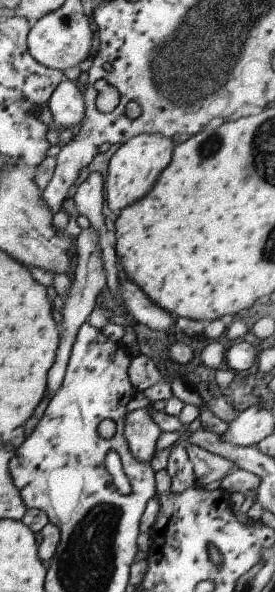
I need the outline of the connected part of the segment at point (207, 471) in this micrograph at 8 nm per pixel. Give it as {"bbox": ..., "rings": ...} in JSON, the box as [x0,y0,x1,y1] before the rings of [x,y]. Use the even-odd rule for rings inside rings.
{"bbox":[181,442,232,485],"rings":[[[190,442],[181,443],[186,450],[189,461],[193,464],[194,484],[206,485],[210,482],[222,480],[228,470],[232,470],[232,462],[217,454],[202,450],[200,446],[194,446]]]}

